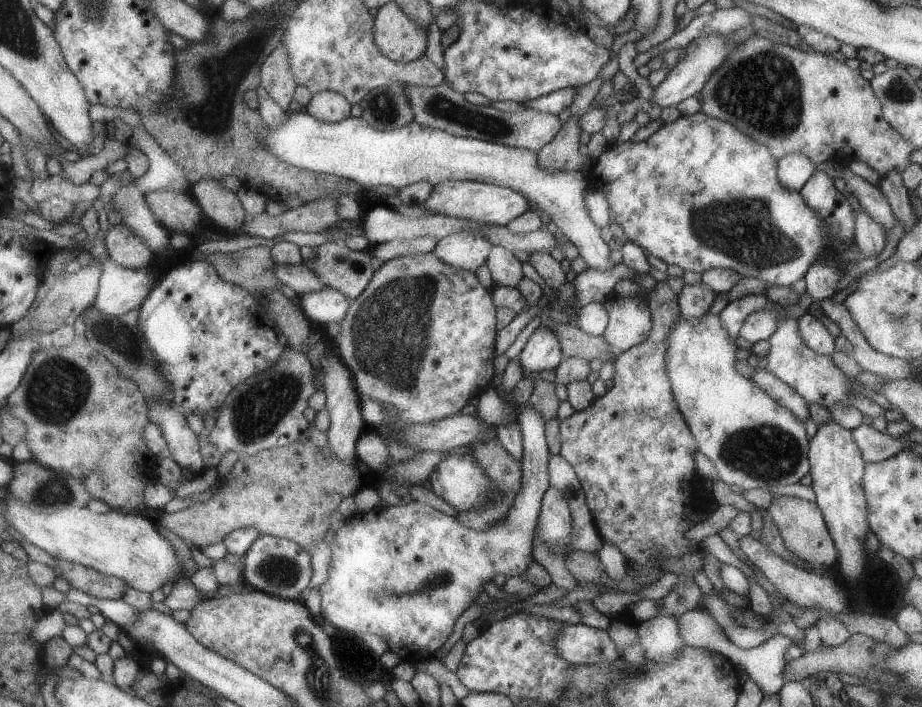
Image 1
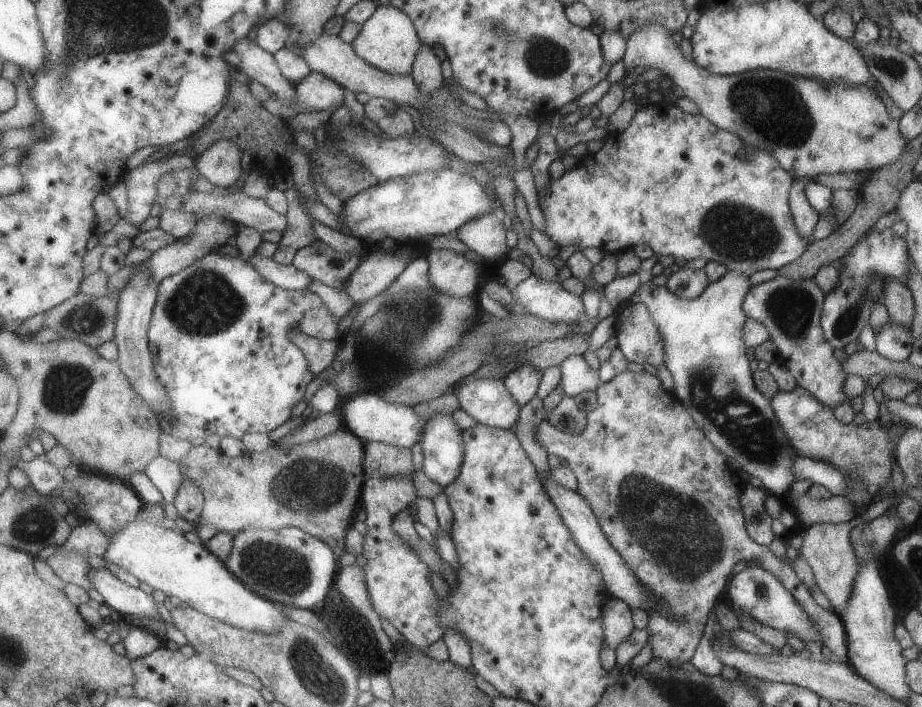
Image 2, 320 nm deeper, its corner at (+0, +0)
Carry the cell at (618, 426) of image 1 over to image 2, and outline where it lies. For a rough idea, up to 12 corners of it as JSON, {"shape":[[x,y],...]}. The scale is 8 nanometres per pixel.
{"shape":[[657,376],[596,388],[536,440],[656,596],[653,658],[691,662],[741,561],[833,659],[841,618],[748,535],[739,473]]}

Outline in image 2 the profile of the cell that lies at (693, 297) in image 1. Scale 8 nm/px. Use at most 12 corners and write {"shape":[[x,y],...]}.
{"shape":[[684,267],[669,275],[665,288],[694,299],[706,290],[704,269]]}

